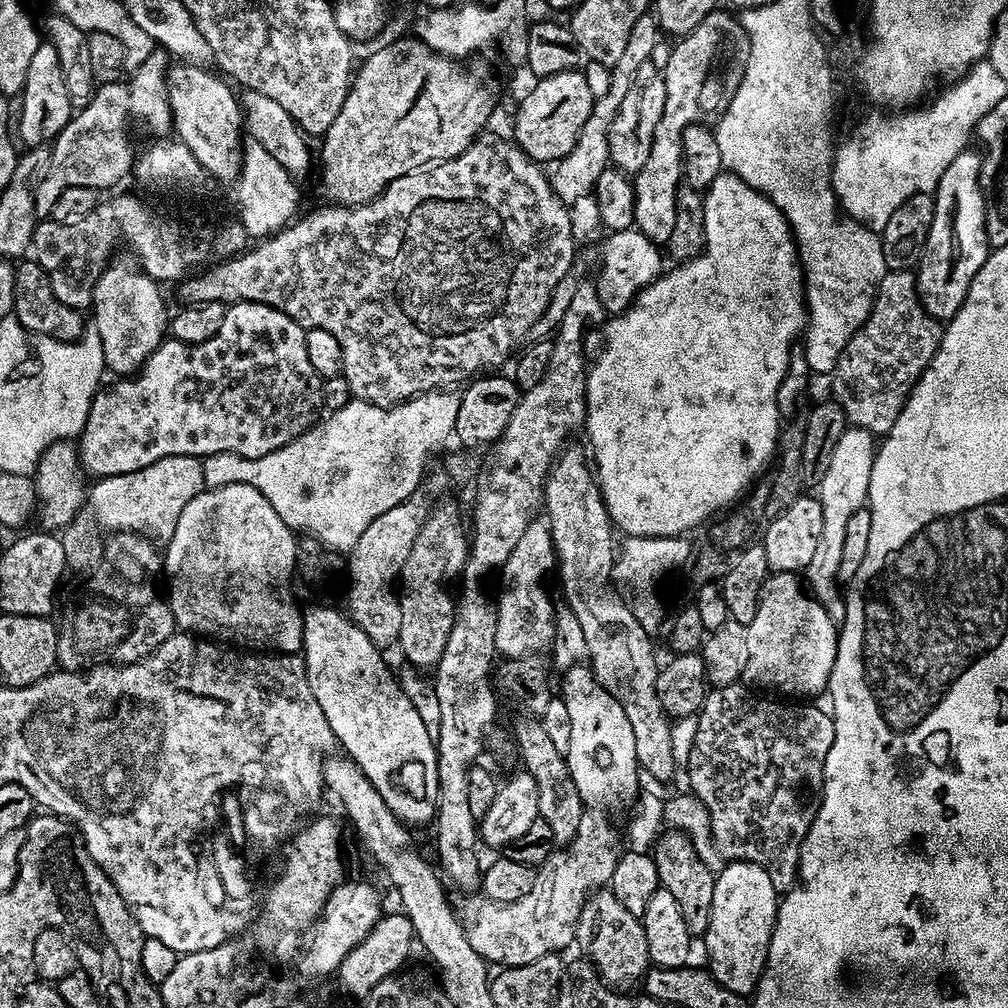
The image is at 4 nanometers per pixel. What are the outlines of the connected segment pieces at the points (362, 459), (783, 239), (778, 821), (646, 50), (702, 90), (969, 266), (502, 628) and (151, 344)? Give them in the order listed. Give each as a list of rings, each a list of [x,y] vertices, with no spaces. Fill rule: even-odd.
[[[355,398],[349,400],[346,406],[342,406],[342,410],[331,413],[327,418],[329,420],[325,422],[324,428],[318,429],[319,427],[313,426],[302,433],[297,440],[291,440],[286,446],[282,446],[262,458],[250,458],[248,460],[245,456],[239,456],[233,452],[219,452],[213,456],[203,457],[205,485],[209,488],[221,488],[231,484],[249,484],[254,486],[254,490],[258,490],[266,498],[266,502],[270,502],[270,506],[274,506],[274,510],[278,510],[278,518],[282,518],[282,522],[286,522],[286,526],[292,529],[293,533],[303,534],[305,537],[313,540],[321,540],[325,546],[333,548],[334,551],[341,554],[350,553],[370,522],[378,518],[379,515],[386,513],[386,510],[398,507],[403,500],[411,498],[411,485],[405,477],[403,479],[400,476],[400,470],[404,469],[405,471],[408,466],[407,461],[400,457],[400,451],[398,450],[398,440],[401,437],[401,422],[399,421],[399,416],[390,415],[388,409],[379,408],[370,402]]]
[[[724,170],[718,178],[714,178],[714,182],[703,193],[704,196],[704,232],[702,228],[702,251],[693,256],[692,259],[677,263],[676,268],[665,271],[656,277],[651,284],[645,286],[640,295],[623,309],[608,325],[604,328],[604,345],[600,348],[600,353],[596,356],[596,361],[589,363],[586,368],[584,378],[584,414],[583,427],[588,428],[588,444],[591,459],[594,461],[594,476],[600,486],[600,493],[604,499],[604,505],[608,511],[608,519],[612,521],[617,529],[624,531],[625,537],[630,536],[680,536],[688,534],[695,524],[703,525],[709,518],[715,514],[719,508],[727,509],[729,506],[735,505],[749,491],[750,485],[765,471],[766,465],[775,457],[778,441],[782,431],[782,417],[778,406],[776,405],[776,391],[778,386],[782,386],[784,377],[788,374],[788,363],[794,351],[792,339],[796,336],[796,319],[801,319],[802,304],[796,301],[796,295],[802,292],[802,269],[798,263],[798,249],[795,240],[792,238],[792,229],[788,227],[788,220],[778,210],[778,206],[774,206],[774,202],[770,202],[767,196],[763,196],[757,188],[751,188],[746,182],[742,182],[742,178],[732,175],[731,172]]]
[[[743,683],[727,684],[721,688],[712,688],[705,695],[704,706],[698,713],[698,734],[694,734],[694,746],[690,749],[690,758],[686,765],[690,792],[705,804],[709,812],[711,826],[710,840],[716,843],[716,848],[725,857],[725,861],[745,860],[762,866],[770,874],[770,882],[774,882],[777,893],[783,894],[798,883],[798,865],[800,862],[800,847],[810,830],[820,808],[820,792],[824,789],[824,767],[826,754],[830,754],[830,746],[834,746],[836,721],[827,711],[815,708],[812,702],[796,702],[800,704],[783,704],[780,700],[767,700],[764,696],[755,696],[751,687],[743,688]]]
[[[644,13],[642,18],[634,22],[634,27],[630,32],[630,41],[626,44],[625,53],[618,58],[618,62],[610,69],[611,76],[608,88],[602,96],[597,95],[592,103],[590,118],[586,120],[586,125],[580,131],[580,136],[571,150],[553,167],[554,172],[549,175],[549,184],[561,201],[566,206],[574,203],[582,196],[593,193],[599,174],[608,166],[608,132],[613,124],[618,110],[622,106],[622,101],[626,98],[626,92],[630,88],[630,82],[634,74],[638,72],[638,67],[642,62],[651,59],[656,48],[656,42],[660,35],[659,25],[651,13]]]
[[[717,10],[706,14],[702,22],[688,36],[679,37],[675,41],[676,49],[668,56],[668,61],[663,61],[662,71],[666,82],[666,106],[662,110],[662,118],[658,118],[658,126],[654,126],[654,142],[650,146],[650,154],[646,162],[634,173],[634,210],[632,219],[636,231],[646,234],[653,244],[657,246],[667,245],[672,237],[672,231],[678,227],[676,220],[676,191],[682,188],[684,175],[684,154],[682,152],[682,136],[686,126],[699,121],[703,112],[715,113],[717,109],[732,100],[736,93],[736,87],[740,84],[740,75],[744,73],[746,62],[750,58],[750,38],[746,34],[743,23],[736,20],[728,12]]]
[[[972,151],[958,154],[946,167],[936,186],[934,222],[930,226],[924,256],[918,265],[918,288],[923,293],[924,309],[941,322],[947,322],[956,315],[966,298],[968,287],[974,282],[978,270],[982,270],[990,251],[988,225],[984,218],[984,192],[980,188],[982,156],[979,151]]]
[[[533,519],[526,526],[518,546],[510,550],[502,575],[504,589],[500,601],[495,601],[496,610],[496,651],[508,660],[521,660],[532,653],[543,653],[551,649],[556,621],[554,600],[548,597],[548,575],[553,575],[556,564],[556,547],[552,545],[552,531],[543,519]],[[504,655],[504,656],[503,656]]]
[[[116,264],[104,269],[92,291],[91,315],[96,315],[94,330],[99,334],[104,355],[104,367],[128,378],[140,371],[156,349],[164,343],[170,328],[170,311],[164,305],[161,285],[140,271],[139,267]]]

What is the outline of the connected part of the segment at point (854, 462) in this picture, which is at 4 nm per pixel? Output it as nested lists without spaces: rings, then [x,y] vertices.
[[[851,426],[845,428],[842,438],[838,438],[838,446],[834,446],[830,467],[818,485],[818,499],[822,506],[822,538],[818,538],[818,546],[814,549],[810,566],[806,569],[809,584],[807,587],[838,626],[844,622],[845,597],[842,595],[842,588],[841,592],[839,588],[841,585],[838,583],[838,566],[842,563],[842,550],[845,549],[846,526],[849,525],[854,510],[865,507],[868,503],[870,470],[874,470],[877,447],[878,440],[873,433]]]

